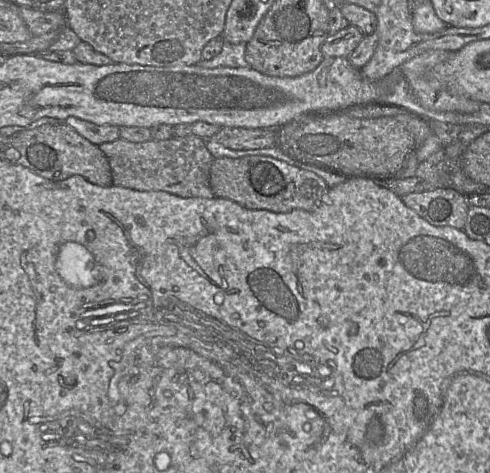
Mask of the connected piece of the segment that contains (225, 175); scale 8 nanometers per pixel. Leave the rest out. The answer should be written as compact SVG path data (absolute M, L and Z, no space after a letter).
M270 156L214 158L209 185L215 197L226 198L250 210L287 213L294 209L313 211L323 202L329 187L314 172L290 165Z

